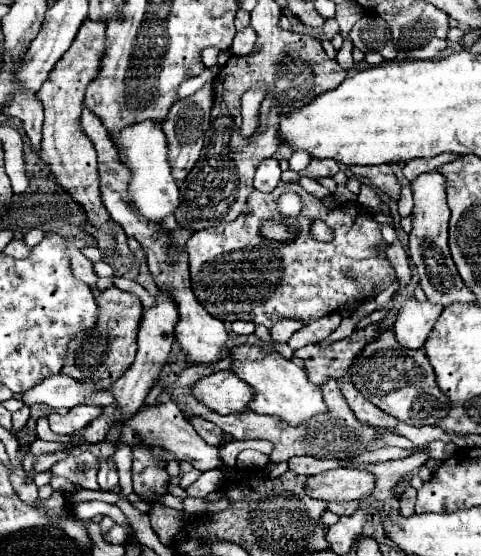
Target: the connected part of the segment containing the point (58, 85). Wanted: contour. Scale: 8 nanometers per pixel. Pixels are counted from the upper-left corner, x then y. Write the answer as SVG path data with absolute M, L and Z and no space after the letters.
M86 19L84 27L80 27L80 35L76 35L72 47L62 55L62 59L52 69L52 75L48 77L48 81L44 81L44 87L40 87L36 95L44 105L40 157L50 165L50 171L56 177L56 181L64 189L68 189L68 193L74 199L78 199L82 207L86 207L88 223L92 227L92 235L98 241L98 247L112 253L112 249L116 247L116 241L110 225L110 215L104 211L104 205L100 203L100 187L96 179L96 151L88 141L88 137L80 133L80 127L76 127L76 123L80 121L86 87L96 77L96 71L100 69L100 57L104 53L104 41L106 41L104 31L106 31L106 23L92 23L90 19Z

